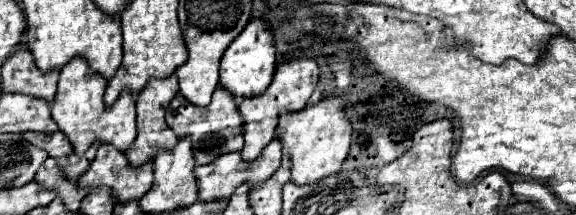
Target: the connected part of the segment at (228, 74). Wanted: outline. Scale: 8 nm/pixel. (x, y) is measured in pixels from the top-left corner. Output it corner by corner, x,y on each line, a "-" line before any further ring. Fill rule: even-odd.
251,20
221,58
221,70
219,70
221,88
227,90
229,94
233,94
235,98
253,98
267,90
267,86
271,84
271,78
273,78
273,72
275,72
273,38
271,38
265,22

